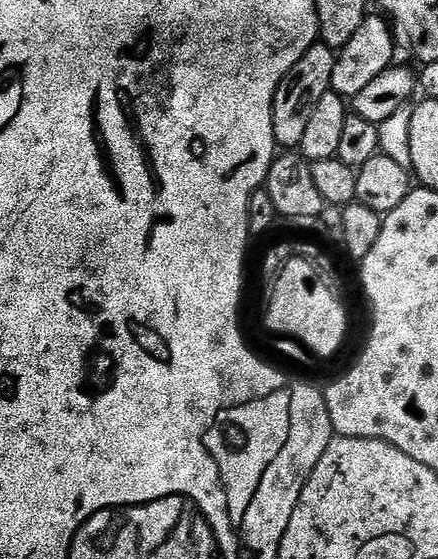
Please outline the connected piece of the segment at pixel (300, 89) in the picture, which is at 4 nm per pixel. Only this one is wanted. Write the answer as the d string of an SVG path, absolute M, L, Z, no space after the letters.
M322 42L314 44L281 78L277 86L277 94L273 98L273 134L276 145L283 150L298 149L301 137L313 115L317 102L321 102L321 94L331 91L333 66L337 59L336 49L327 47Z

